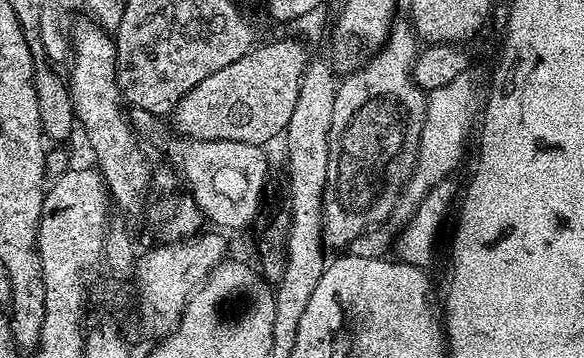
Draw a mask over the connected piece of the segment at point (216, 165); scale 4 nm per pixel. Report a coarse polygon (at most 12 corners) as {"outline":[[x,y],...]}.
{"outline":[[193,140],[180,172],[222,230],[256,218],[261,145]]}

